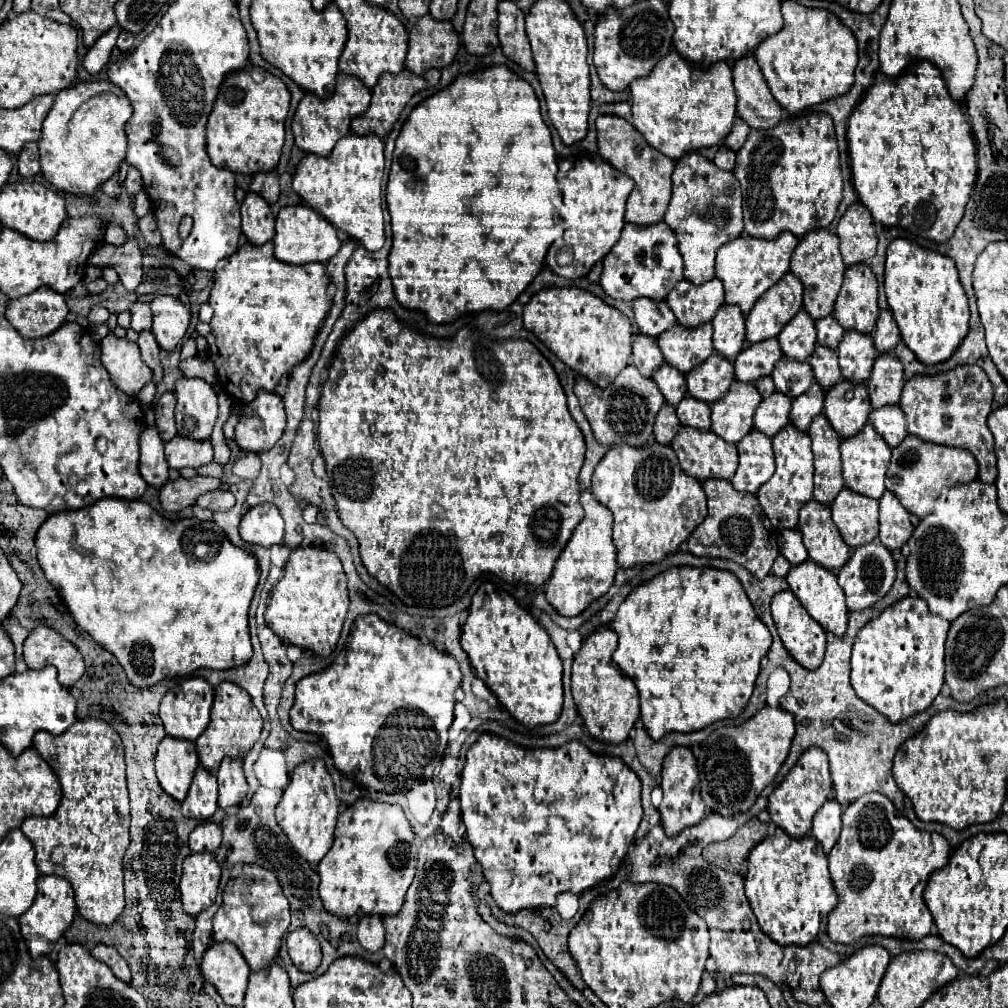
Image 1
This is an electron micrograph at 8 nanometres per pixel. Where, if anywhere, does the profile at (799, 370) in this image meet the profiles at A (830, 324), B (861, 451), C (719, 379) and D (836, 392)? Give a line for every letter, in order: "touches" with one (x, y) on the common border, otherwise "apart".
A: apart
B: apart
C: apart
D: apart

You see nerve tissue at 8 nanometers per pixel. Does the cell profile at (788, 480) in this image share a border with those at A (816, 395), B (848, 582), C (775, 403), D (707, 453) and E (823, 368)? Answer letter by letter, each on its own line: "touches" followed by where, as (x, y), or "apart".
A: touches (798, 428)
B: apart
C: touches (780, 430)
D: apart
E: apart

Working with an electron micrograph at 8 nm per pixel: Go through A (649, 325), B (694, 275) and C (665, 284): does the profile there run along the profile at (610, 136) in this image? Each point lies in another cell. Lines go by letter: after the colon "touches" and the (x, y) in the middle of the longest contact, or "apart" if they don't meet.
A: apart
B: touches (671, 191)
C: touches (644, 225)

